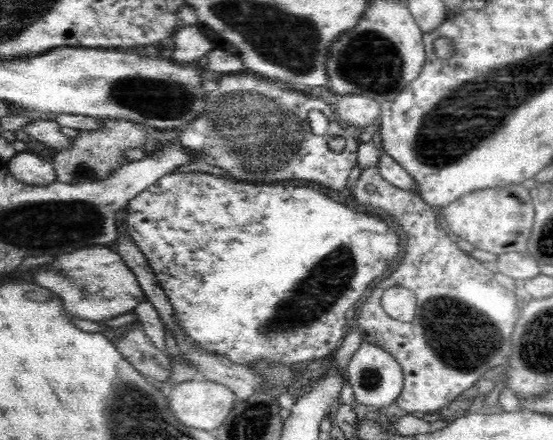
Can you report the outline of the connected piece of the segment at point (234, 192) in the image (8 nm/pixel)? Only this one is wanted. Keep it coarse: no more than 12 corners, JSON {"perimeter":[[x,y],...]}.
{"perimeter":[[172,172],[129,236],[183,334],[336,352],[400,238],[307,186]]}

